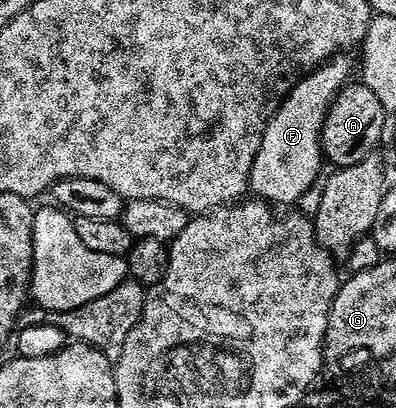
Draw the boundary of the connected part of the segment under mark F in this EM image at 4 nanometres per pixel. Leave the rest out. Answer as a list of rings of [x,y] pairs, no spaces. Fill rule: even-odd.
[[[340,54],[304,75],[284,95],[283,103],[267,123],[261,146],[257,150],[257,158],[251,167],[249,188],[258,199],[268,205],[291,204],[306,194],[307,187],[315,179],[320,179],[319,167],[325,164],[321,137],[323,124],[327,121],[327,111],[331,109],[331,101],[343,85],[352,79],[351,64],[347,58]]]

